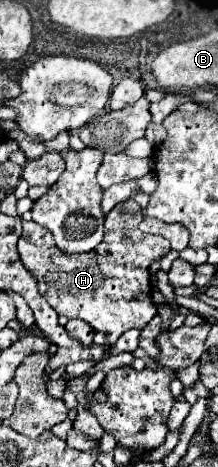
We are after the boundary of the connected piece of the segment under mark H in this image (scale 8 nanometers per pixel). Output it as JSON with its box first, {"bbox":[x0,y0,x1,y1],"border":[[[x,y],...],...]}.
{"bbox":[18,199,170,345],"border":[[[132,199],[118,203],[104,223],[102,243],[88,253],[62,253],[52,239],[52,233],[34,221],[22,219],[22,235],[18,239],[18,253],[26,269],[38,279],[40,293],[68,319],[82,319],[94,327],[94,343],[114,345],[128,329],[142,329],[156,315],[152,303],[150,265],[170,251],[168,239],[160,235],[146,235],[138,229],[142,221],[140,205]]]}

